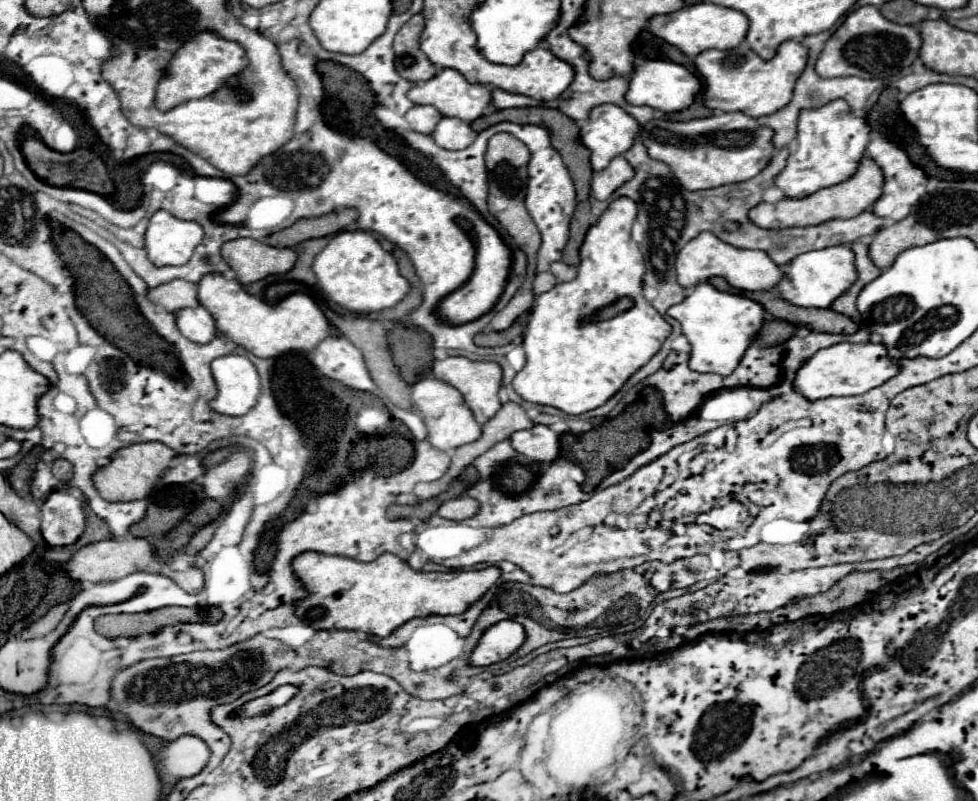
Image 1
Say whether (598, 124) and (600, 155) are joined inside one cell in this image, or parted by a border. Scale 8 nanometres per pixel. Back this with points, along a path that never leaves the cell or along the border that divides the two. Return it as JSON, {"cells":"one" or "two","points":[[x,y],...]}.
{"cells":"one","points":[[595,141]]}

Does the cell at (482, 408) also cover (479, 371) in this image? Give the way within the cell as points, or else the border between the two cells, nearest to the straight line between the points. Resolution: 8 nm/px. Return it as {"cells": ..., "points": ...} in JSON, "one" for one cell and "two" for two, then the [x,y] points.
{"cells":"one","points":[[480,390]]}

